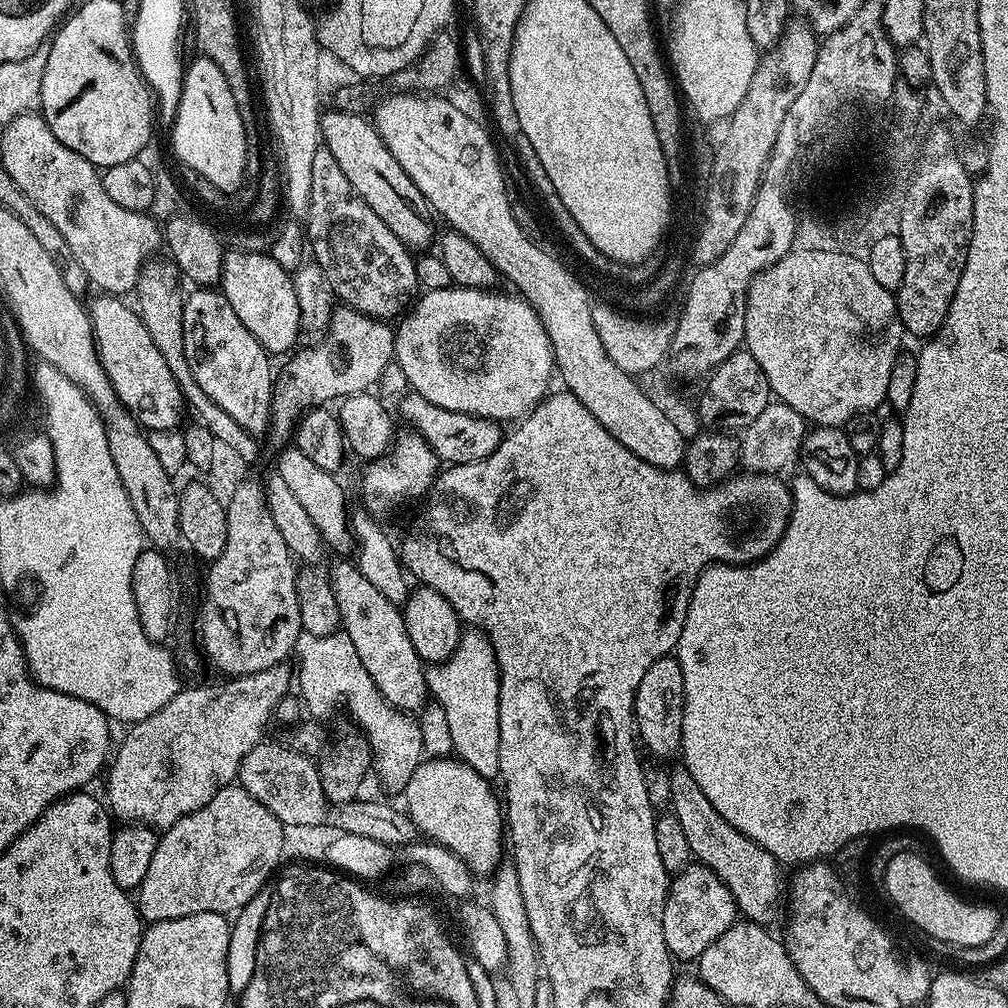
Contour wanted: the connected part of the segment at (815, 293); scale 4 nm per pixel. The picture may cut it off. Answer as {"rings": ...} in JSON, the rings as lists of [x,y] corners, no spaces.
{"rings":[[[820,246],[799,248],[787,252],[777,264],[770,266],[764,272],[759,272],[752,280],[746,306],[744,344],[746,351],[758,362],[758,366],[762,366],[762,374],[766,374],[768,385],[772,387],[772,395],[779,403],[798,410],[798,414],[802,414],[805,421],[811,422],[813,425],[835,428],[843,426],[846,421],[858,414],[879,409],[879,404],[885,403],[886,385],[890,383],[890,369],[894,366],[894,358],[902,351],[900,343],[906,340],[906,333],[896,309],[895,295],[888,292],[886,286],[881,286],[874,279],[874,274],[870,274],[867,259],[846,253],[827,253]]]}

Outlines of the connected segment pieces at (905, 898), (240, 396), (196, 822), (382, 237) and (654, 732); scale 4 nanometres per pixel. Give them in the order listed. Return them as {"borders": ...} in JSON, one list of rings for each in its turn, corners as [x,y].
{"borders":[[[[896,852],[888,860],[888,865],[884,868],[884,888],[888,891],[890,899],[896,903],[896,908],[913,924],[916,928],[921,928],[928,936],[933,936],[936,940],[941,940],[944,944],[956,944],[957,949],[966,946],[982,946],[982,942],[990,942],[990,938],[996,929],[998,912],[992,908],[987,908],[984,904],[971,904],[968,900],[963,900],[960,896],[955,896],[942,881],[936,877],[936,872],[920,856],[915,856],[912,852]]],[[[200,286],[192,293],[187,293],[184,309],[182,310],[182,326],[185,336],[185,354],[189,362],[190,371],[194,376],[194,382],[198,382],[206,398],[210,398],[230,416],[238,422],[245,431],[251,434],[264,434],[268,431],[268,419],[272,413],[272,382],[274,368],[270,361],[270,353],[242,326],[238,314],[230,302],[226,302],[223,291],[213,290],[208,286]]],[[[239,783],[220,788],[201,809],[186,814],[180,821],[163,829],[157,839],[150,870],[138,889],[138,907],[145,921],[186,918],[190,914],[222,912],[236,914],[269,883],[268,875],[282,860],[284,825]]],[[[323,146],[314,154],[310,186],[311,202],[306,217],[308,244],[311,255],[312,252],[314,254],[313,261],[321,266],[331,284],[333,295],[347,307],[358,309],[360,313],[378,320],[392,320],[396,315],[399,317],[407,309],[412,292],[419,287],[415,259],[411,251],[386,226],[382,218],[362,201],[354,186],[347,181],[346,174],[339,169],[334,154]]],[[[669,654],[658,658],[658,662],[654,662],[654,666],[650,666],[650,670],[646,670],[642,682],[638,682],[638,690],[632,703],[634,732],[642,745],[643,751],[645,753],[648,751],[652,756],[673,755],[675,757],[680,750],[683,713],[682,666],[675,655]]]]}

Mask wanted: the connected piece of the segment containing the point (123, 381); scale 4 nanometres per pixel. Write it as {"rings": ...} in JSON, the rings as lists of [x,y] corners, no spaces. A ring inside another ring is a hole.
{"rings":[[[100,294],[90,304],[92,333],[96,336],[96,349],[102,366],[123,402],[124,408],[136,418],[141,428],[152,432],[168,432],[186,412],[184,396],[178,382],[162,358],[161,351],[154,346],[150,333],[137,309],[131,303],[123,304],[116,294]]]}

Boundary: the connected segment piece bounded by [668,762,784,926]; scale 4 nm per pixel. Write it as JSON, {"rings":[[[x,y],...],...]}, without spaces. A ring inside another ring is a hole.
{"rings":[[[676,762],[668,774],[668,792],[671,811],[685,831],[686,842],[690,845],[693,857],[714,870],[718,878],[734,896],[737,911],[748,920],[765,926],[778,912],[778,904],[784,896],[784,881],[780,878],[780,863],[772,854],[762,850],[757,843],[746,838],[734,826],[726,822],[718,810],[711,805],[698,784],[682,762]]]}

